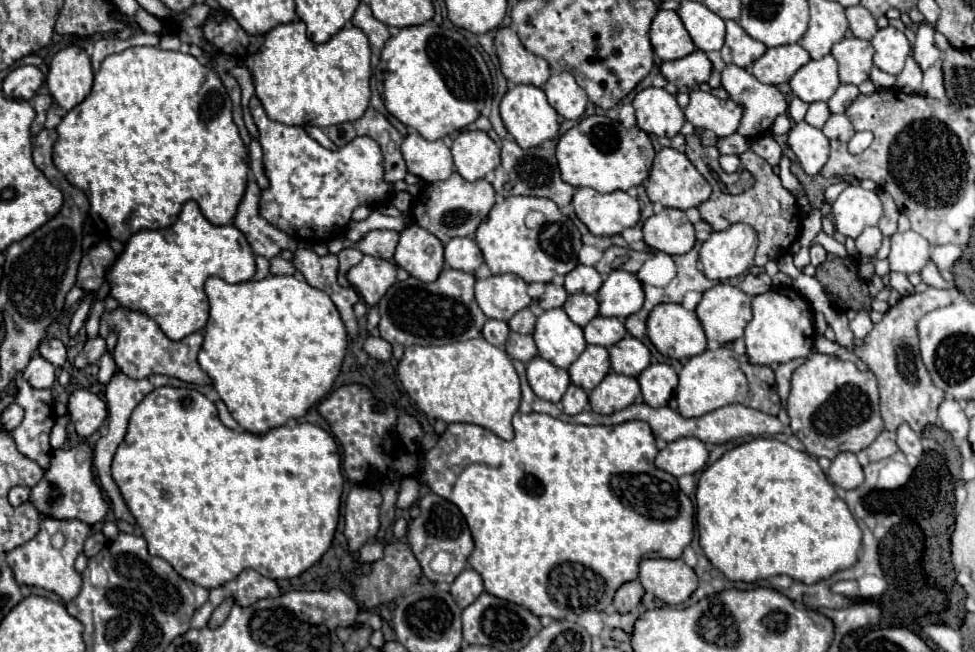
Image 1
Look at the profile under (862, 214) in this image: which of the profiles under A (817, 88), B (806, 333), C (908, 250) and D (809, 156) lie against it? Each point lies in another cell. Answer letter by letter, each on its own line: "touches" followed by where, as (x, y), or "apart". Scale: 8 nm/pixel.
A: apart
B: apart
C: apart
D: apart

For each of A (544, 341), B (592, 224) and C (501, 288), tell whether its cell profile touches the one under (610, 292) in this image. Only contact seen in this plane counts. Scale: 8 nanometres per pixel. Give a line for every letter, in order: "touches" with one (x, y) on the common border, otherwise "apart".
A: apart
B: apart
C: apart

